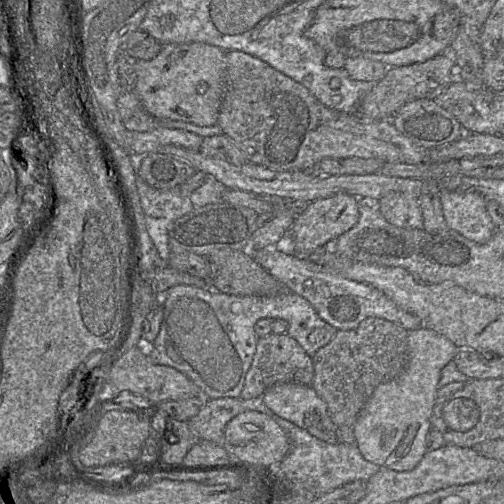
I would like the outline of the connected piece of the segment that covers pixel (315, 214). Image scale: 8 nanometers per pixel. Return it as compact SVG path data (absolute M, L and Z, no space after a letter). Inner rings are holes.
M337 193L308 203L301 208L290 228L294 239L294 255L309 258L317 250L324 248L328 242L352 229L359 218L359 198L346 193Z

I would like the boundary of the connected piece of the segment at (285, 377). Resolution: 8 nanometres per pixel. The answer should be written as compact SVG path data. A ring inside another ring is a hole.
M271 333L265 337L258 338L256 352L246 374L240 399L247 400L263 396L268 388L286 382L295 382L311 386L313 378L314 368L312 358L305 352L299 343L287 333Z

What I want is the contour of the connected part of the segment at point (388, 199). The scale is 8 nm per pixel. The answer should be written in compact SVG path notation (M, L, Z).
M392 192L380 199L380 210L392 225L406 229L423 229L419 198L403 192Z

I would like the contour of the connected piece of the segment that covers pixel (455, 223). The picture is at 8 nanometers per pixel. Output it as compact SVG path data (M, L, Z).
M440 191L441 206L448 229L478 244L485 244L494 233L494 225L485 207L485 198L477 192Z

